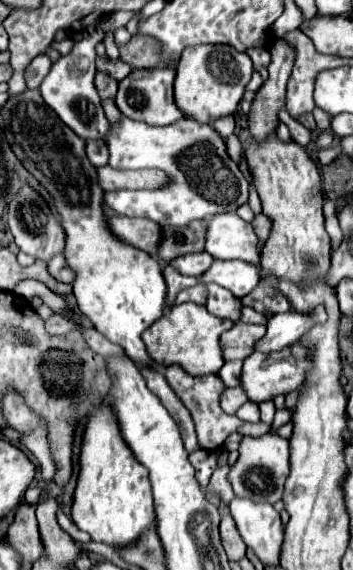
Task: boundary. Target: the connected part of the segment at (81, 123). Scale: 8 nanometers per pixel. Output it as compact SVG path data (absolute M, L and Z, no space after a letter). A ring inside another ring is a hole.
M99 25L93 27L93 33L85 33L85 37L75 43L73 51L59 61L53 63L51 71L45 75L39 91L45 103L59 115L59 119L69 125L81 139L101 139L109 131L109 121L103 113L101 99L93 85L95 77L95 43L103 41L105 33Z

